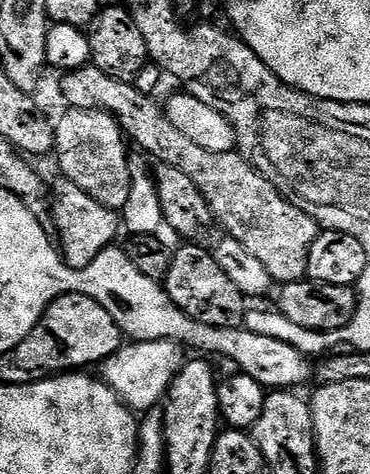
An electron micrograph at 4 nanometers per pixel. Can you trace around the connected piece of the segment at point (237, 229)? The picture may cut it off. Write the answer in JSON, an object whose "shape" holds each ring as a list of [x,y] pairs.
{"shape":[[[89,66],[63,73],[61,84],[62,98],[68,108],[77,108],[78,110],[94,110],[96,108],[100,112],[110,114],[120,124],[125,137],[133,145],[136,143],[141,148],[137,149],[145,157],[151,158],[156,164],[165,164],[174,170],[182,170],[182,174],[186,174],[186,178],[190,178],[190,182],[194,182],[194,186],[198,186],[202,198],[206,198],[208,209],[212,212],[215,223],[221,224],[228,231],[225,233],[231,239],[242,242],[242,246],[246,250],[250,250],[250,254],[254,254],[254,258],[258,258],[258,262],[262,262],[262,266],[266,266],[273,281],[286,285],[291,284],[294,280],[303,280],[307,277],[308,251],[310,246],[314,246],[318,235],[317,222],[314,218],[310,218],[310,214],[298,210],[298,206],[291,204],[284,193],[278,191],[252,165],[252,161],[241,156],[236,150],[214,154],[214,150],[205,150],[202,146],[190,142],[190,138],[186,138],[186,134],[181,134],[174,127],[174,122],[170,122],[165,105],[161,101],[159,104],[159,99],[156,96],[142,94],[142,90],[135,83],[127,84],[118,78],[110,78],[110,74],[102,74],[102,70]]]}

